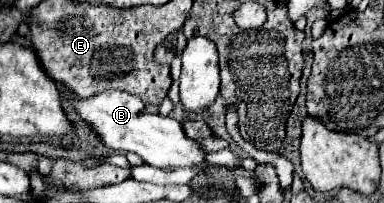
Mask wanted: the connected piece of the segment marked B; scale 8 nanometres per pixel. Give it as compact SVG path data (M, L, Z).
M101 91L91 99L71 95L79 119L93 129L99 141L113 151L137 153L145 163L153 167L191 167L205 161L205 151L197 141L189 139L179 121L161 115L149 115L143 101L137 95L125 91Z

